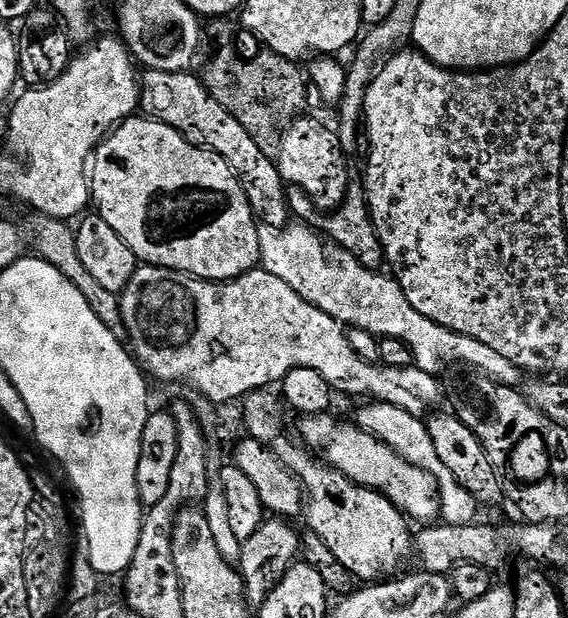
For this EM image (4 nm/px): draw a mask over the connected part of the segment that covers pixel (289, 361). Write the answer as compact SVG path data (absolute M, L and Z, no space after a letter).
M149 265L139 266L137 273L132 277L132 281L128 281L128 285L120 292L122 301L122 320L126 326L129 346L132 348L132 354L139 364L151 376L155 375L158 379L163 379L166 383L191 383L193 390L199 395L208 397L216 405L222 403L230 403L241 401L250 394L251 391L269 388L271 385L281 384L282 378L288 373L292 373L292 369L316 369L316 373L320 373L320 377L324 377L324 381L328 381L328 385L335 391L343 391L346 395L371 395L371 400L379 403L390 403L392 406L398 406L400 409L407 410L408 413L416 416L425 416L425 411L437 401L443 398L444 387L441 387L439 381L433 375L426 375L418 367L388 367L379 365L378 363L369 363L362 360L357 355L355 349L349 345L346 336L347 328L343 324L336 322L332 317L328 317L328 313L324 313L316 305L312 305L308 301L304 301L304 297L300 297L300 293L296 293L296 289L292 289L292 285L280 281L280 277L272 277L272 273L268 273L264 269L255 269L249 271L247 275L241 275L238 279L225 280L219 286L217 282L208 279L195 279L192 275L183 275L180 271L173 271L167 267L152 267Z

